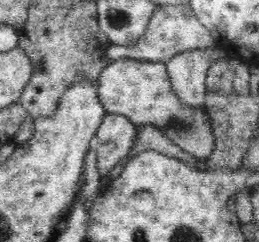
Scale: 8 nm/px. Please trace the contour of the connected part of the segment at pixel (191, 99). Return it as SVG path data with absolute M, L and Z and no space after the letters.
M189 49L171 57L166 64L172 90L181 104L191 108L207 105L206 77L210 65L225 57L222 49Z

